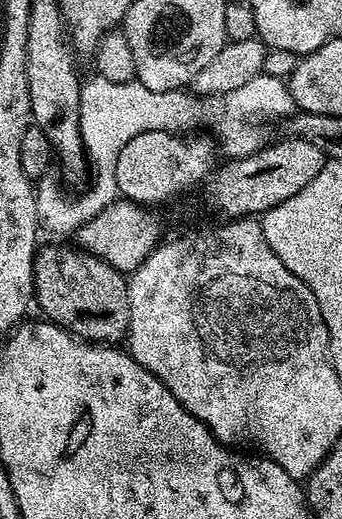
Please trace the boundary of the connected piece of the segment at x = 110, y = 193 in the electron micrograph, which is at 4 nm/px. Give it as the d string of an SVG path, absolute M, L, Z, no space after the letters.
M95 74L90 79L81 84L82 96L80 97L80 131L82 133L82 144L86 147L86 157L91 168L94 167L98 172L94 175L94 184L87 189L83 195L78 195L73 199L70 195L61 195L58 192L58 183L51 177L46 177L37 184L36 194L38 204L36 213L38 222L43 228L46 227L54 235L73 236L80 225L92 221L96 213L100 213L108 205L112 205L115 199L119 198L118 186L116 185L116 161L120 157L120 149L132 141L132 137L140 137L140 133L149 131L172 131L175 133L187 133L194 131L197 127L211 127L217 139L220 141L220 147L228 159L243 159L254 152L261 151L267 146L268 138L262 132L262 123L265 119L274 119L277 115L295 114L296 108L294 98L290 96L290 88L285 78L268 76L266 74L252 77L252 81L240 85L240 89L232 89L223 95L204 95L197 96L186 89L176 91L153 91L148 89L142 83L133 81L131 83L114 84L112 81L105 80L100 74Z

